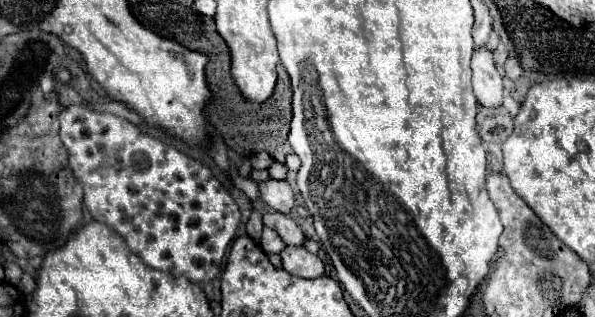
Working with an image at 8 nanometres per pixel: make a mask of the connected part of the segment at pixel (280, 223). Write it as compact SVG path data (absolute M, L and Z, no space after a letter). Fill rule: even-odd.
M266 213L264 215L264 225L270 227L270 229L274 229L284 239L286 245L304 245L306 243L304 231L288 215L282 215L282 213Z

